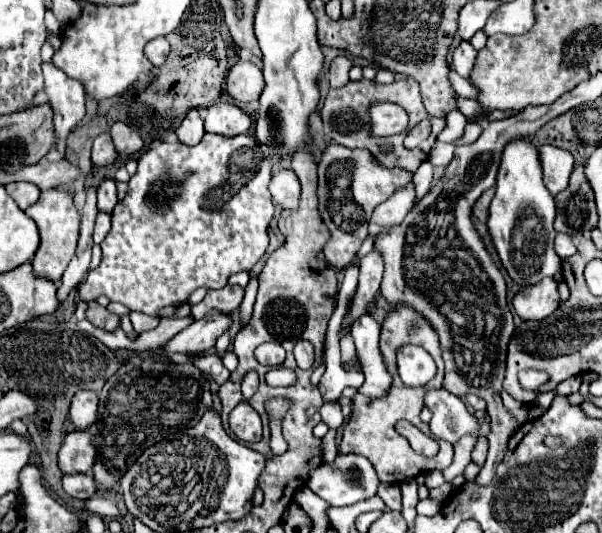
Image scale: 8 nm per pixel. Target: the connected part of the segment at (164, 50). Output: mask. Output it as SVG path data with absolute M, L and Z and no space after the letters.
M159 36L159 38L151 40L145 46L145 54L153 62L153 66L161 66L167 60L167 54L169 54L169 42L167 42L167 38Z

